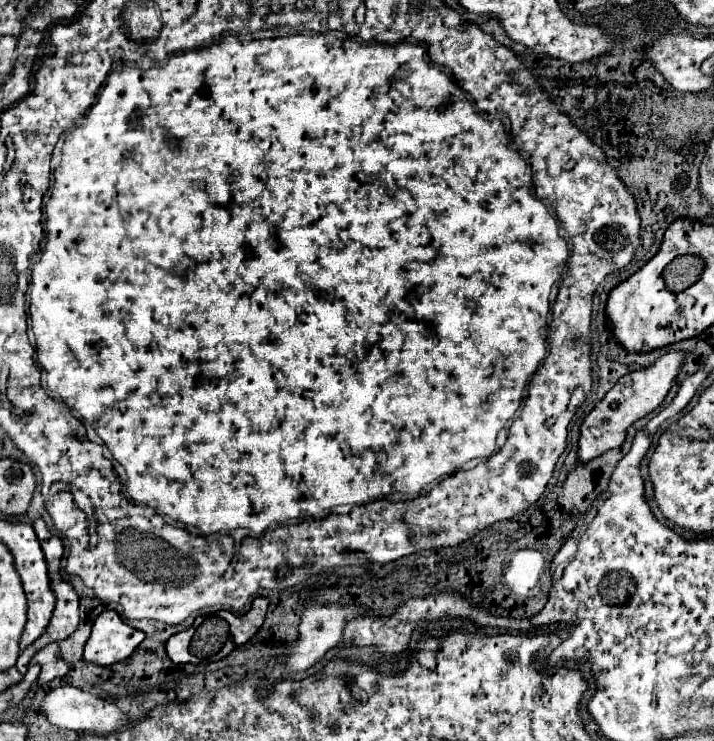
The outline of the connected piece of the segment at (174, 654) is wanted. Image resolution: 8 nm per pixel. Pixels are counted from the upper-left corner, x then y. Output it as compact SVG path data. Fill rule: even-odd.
M188 628L166 640L166 652L174 664L202 664L202 660L190 652L192 636L194 636L194 628Z

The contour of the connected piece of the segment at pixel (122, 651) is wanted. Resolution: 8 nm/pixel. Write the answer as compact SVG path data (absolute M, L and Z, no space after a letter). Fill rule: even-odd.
M104 610L94 626L84 648L84 660L100 666L126 660L144 640L144 632L128 626L116 610Z

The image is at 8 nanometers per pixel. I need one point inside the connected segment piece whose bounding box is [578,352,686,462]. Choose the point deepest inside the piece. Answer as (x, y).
(635, 395)

